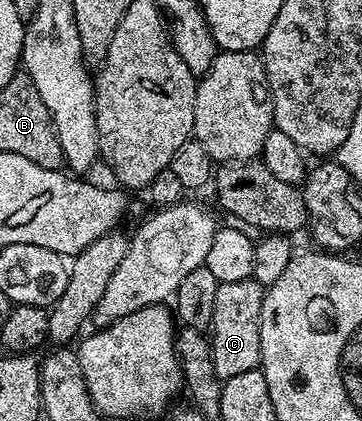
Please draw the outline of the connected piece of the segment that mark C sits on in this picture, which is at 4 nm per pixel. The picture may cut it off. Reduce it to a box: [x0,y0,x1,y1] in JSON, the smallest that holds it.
[208,278,263,379]

